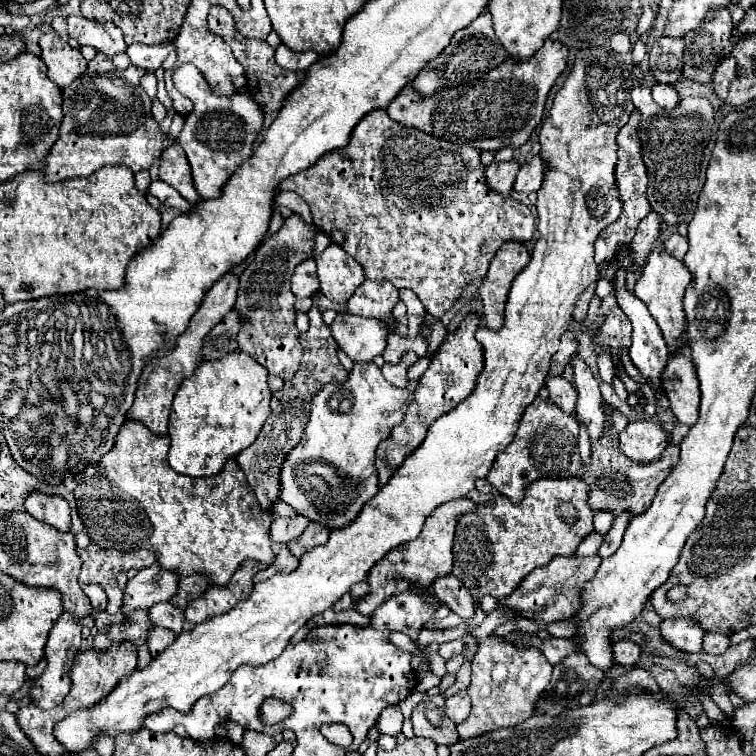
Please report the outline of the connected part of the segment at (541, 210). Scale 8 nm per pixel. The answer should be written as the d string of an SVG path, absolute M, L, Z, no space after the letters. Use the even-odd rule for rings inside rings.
M579 51L579 55L581 55L581 61L575 61L575 63L573 63L571 73L567 75L567 79L565 79L565 83L561 85L561 89L555 93L553 105L551 105L551 109L549 109L549 113L547 113L547 119L541 123L541 129L539 129L539 143L541 143L539 157L541 157L541 161L545 163L547 169L545 169L543 185L541 185L541 189L537 191L537 193L539 193L539 199L537 199L535 205L537 205L537 215L539 215L539 223L537 223L539 239L537 239L537 243L535 243L535 247L533 247L533 251L531 251L531 261L529 261L529 265L515 277L515 281L513 281L513 285L511 285L511 291L509 291L509 297L507 297L507 303L505 303L505 321L503 321L501 329L493 331L493 329L489 329L489 327L485 327L485 325L481 325L481 327L477 329L477 341L479 341L481 347L483 347L485 369L483 369L483 373L481 373L479 379L477 379L475 391L473 391L465 401L461 401L453 411L449 411L449 413L445 413L443 417L439 417L439 419L429 427L425 441L405 459L405 463L401 465L399 471L395 471L395 475L389 479L389 483L387 483L383 489L379 489L379 493L377 493L369 503L365 503L365 507L361 509L359 517L357 517L351 525L347 525L345 529L333 531L333 533L329 535L329 541L327 541L325 545L319 545L319 547L315 547L313 551L307 551L307 553L301 557L301 563L299 563L299 567L297 567L293 573L289 573L289 575L287 575L287 573L279 573L279 575L275 575L275 577L271 577L271 579L267 579L267 581L257 583L255 589L253 589L253 593L251 593L251 597L249 597L247 601L239 601L229 613L217 615L217 617L213 617L213 619L209 619L209 621L203 621L203 623L195 625L195 629L193 629L191 633L181 633L179 639L175 639L165 651L161 651L147 667L135 669L133 673L121 677L119 683L117 683L117 687L115 687L105 699L101 699L101 703L97 703L97 705L91 707L91 709L75 711L75 713L71 713L69 717L65 717L63 721L59 721L59 723L53 727L53 735L55 735L55 739L65 747L67 753L81 753L81 751L89 749L89 747L93 745L93 741L95 741L99 735L117 737L117 735L123 735L123 733L137 733L137 731L143 729L143 721L145 721L147 715L159 713L159 711L165 709L165 707L173 707L173 709L177 709L177 711L181 711L181 713L187 713L187 711L193 707L193 703L195 703L197 699L201 699L201 697L205 697L205 695L211 695L211 693L215 693L217 689L221 689L221 687L229 681L229 677L233 675L233 671L235 671L239 665L245 665L245 663L247 663L247 665L257 667L257 665L265 665L265 663L269 663L271 659L279 657L281 651L285 649L285 645L287 645L289 639L297 633L299 627L303 627L303 625L305 625L311 617L315 617L317 613L323 613L325 609L333 607L333 605L351 589L351 585L365 581L369 569L371 569L383 555L387 555L391 549L395 549L395 547L399 547L399 545L403 545L403 543L407 543L407 541L417 539L417 535L421 533L421 529L423 529L423 525L425 525L427 515L429 515L435 507L439 507L441 503L447 503L447 501L451 501L451 499L465 497L465 495L475 487L475 479L485 479L485 477L487 477L487 473L489 473L489 469L491 469L491 465L493 465L497 453L503 451L503 449L513 441L513 437L515 437L515 433L517 433L517 429L519 429L519 421L521 421L521 415L523 415L525 407L527 407L529 403L533 403L533 399L537 397L539 389L545 385L545 377L547 377L547 373L549 373L551 357L553 357L553 353L559 349L559 337L561 337L563 331L567 331L569 325L571 325L571 311L573 311L573 307L575 307L575 301L579 299L579 295L581 295L589 285L593 285L593 283L599 279L599 269L597 269L597 263L595 263L595 259L593 259L593 243L595 243L595 239L599 237L599 233L601 233L609 223L617 221L619 215L621 215L621 197L617 197L617 181L615 181L615 177L613 177L613 171L615 171L615 165L617 165L617 141L615 141L615 137L617 137L617 131L627 123L629 115L635 111L635 105L633 105L633 101L631 101L631 89L633 89L633 85L635 85L635 83L633 83L633 75L631 75L633 61L621 61L621 63L619 63L619 61L611 61L611 59L607 59L607 61L589 61L589 59L593 59L593 57L589 57L587 51Z

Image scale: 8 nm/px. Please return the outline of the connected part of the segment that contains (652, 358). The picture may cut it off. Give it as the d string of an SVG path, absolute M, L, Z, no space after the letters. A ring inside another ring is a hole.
M621 267L621 269L615 273L613 289L615 289L617 305L621 307L621 311L629 317L629 321L631 321L631 325L633 325L633 335L631 335L633 345L631 345L631 349L629 349L629 357L631 357L631 361L637 365L637 369L639 369L641 375L649 377L655 385L659 385L659 383L661 383L661 381L659 381L659 375L661 375L661 371L663 371L663 367L665 367L665 361L669 359L669 351L667 351L667 345L665 345L665 339L663 339L663 335L661 335L659 325L655 323L655 319L653 319L651 313L647 311L645 303L641 303L641 299L637 299L631 291L627 291L627 287L625 287L625 275L627 275L627 271Z

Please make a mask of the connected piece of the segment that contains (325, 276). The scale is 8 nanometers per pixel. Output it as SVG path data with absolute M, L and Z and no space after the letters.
M331 243L321 255L315 257L315 263L321 293L333 303L345 305L355 289L365 281L363 267L339 245Z

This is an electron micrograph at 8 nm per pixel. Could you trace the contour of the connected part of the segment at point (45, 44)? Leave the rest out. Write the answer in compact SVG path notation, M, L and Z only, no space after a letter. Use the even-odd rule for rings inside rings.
M49 31L39 41L43 53L41 59L45 61L49 69L49 79L57 87L67 87L73 83L87 67L85 57L79 53L79 49L73 49L65 39L61 39L55 31Z

